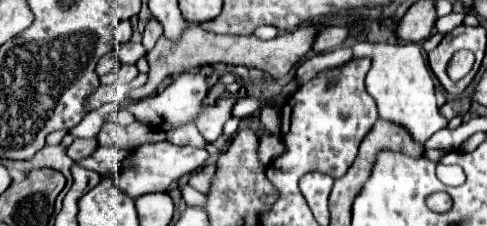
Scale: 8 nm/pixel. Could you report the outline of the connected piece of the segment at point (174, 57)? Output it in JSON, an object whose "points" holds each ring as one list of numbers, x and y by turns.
{"points":[[190,24,180,42,168,42,164,36,156,42,156,46,146,54,146,60,150,64,150,72,148,72,148,82,138,88,132,90,132,100,140,100,140,98,148,98,152,96,160,84,164,82,166,76,178,76,180,72,190,72,198,66,206,66,206,64,214,64,214,62,226,62,226,64,244,64,250,68,258,68,266,74,270,74,272,78,282,78,286,76,286,72,296,66,300,60,304,60,308,56,308,52,312,50,312,40,316,38,318,28,316,26,300,26,292,32,280,34,274,40,258,40,256,36,220,36,220,34,212,34,202,30,198,24]]}

